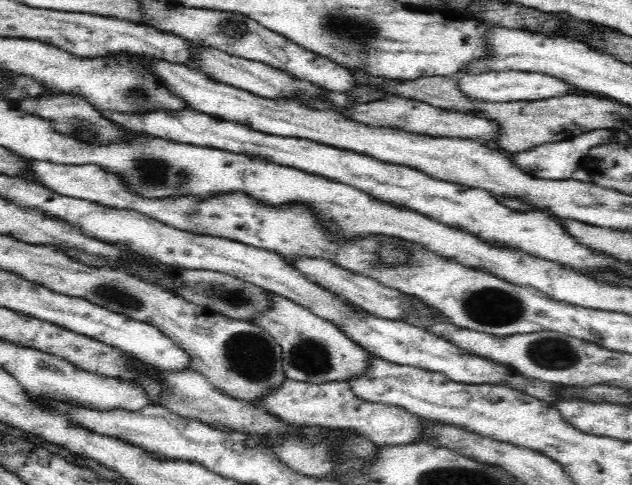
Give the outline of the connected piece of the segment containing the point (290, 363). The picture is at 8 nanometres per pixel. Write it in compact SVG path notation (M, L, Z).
M274 294L273 304L255 324L263 327L283 349L283 370L288 379L308 383L348 381L366 367L369 352L342 334L334 324L312 314L292 300Z

